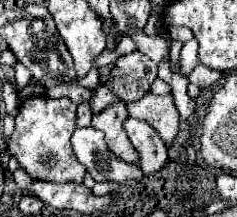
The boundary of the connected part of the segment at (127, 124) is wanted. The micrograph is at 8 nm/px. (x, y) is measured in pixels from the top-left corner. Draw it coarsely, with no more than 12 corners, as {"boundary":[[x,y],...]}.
{"boundary":[[124,120],[144,174],[158,172],[166,146],[148,122]]}

